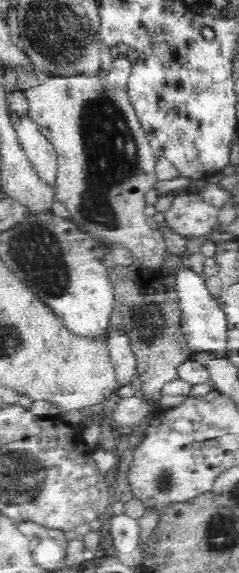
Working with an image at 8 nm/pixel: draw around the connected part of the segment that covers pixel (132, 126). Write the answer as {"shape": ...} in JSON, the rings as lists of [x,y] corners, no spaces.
{"shape":[[[100,74],[95,77],[91,77],[89,75],[73,75],[73,77],[51,76],[51,81],[49,81],[49,83],[26,89],[24,94],[28,101],[27,116],[39,126],[43,136],[53,144],[53,146],[55,146],[55,150],[57,150],[59,169],[57,169],[56,200],[65,204],[69,220],[77,224],[77,227],[81,228],[84,232],[89,232],[99,240],[103,241],[105,247],[116,243],[117,245],[122,245],[125,249],[128,249],[132,253],[132,258],[138,263],[138,266],[141,269],[159,271],[161,267],[165,267],[165,265],[170,261],[168,251],[166,250],[166,241],[163,241],[163,239],[153,239],[149,237],[153,230],[149,228],[149,225],[145,221],[146,216],[143,214],[143,209],[147,205],[145,204],[145,193],[155,187],[157,181],[159,181],[155,173],[157,157],[145,136],[145,131],[139,121],[139,116],[130,102],[127,92],[114,89],[114,87],[105,80],[104,74]]]}

